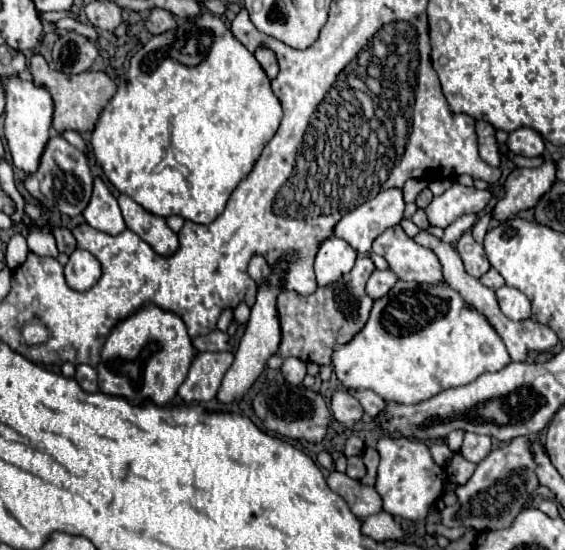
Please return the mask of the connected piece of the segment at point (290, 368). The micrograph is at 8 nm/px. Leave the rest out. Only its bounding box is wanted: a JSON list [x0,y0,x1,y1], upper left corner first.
[281,357,305,385]

